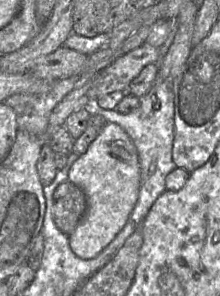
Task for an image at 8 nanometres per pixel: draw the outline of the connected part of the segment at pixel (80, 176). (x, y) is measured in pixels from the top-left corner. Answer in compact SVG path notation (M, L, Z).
M108 122L100 134L90 144L87 151L80 155L68 172L69 180L80 187L86 196L86 211L69 236L69 245L74 254L89 260L98 256L116 237L127 223L130 214L138 200L140 189L140 165L136 147L125 132L116 123Z

